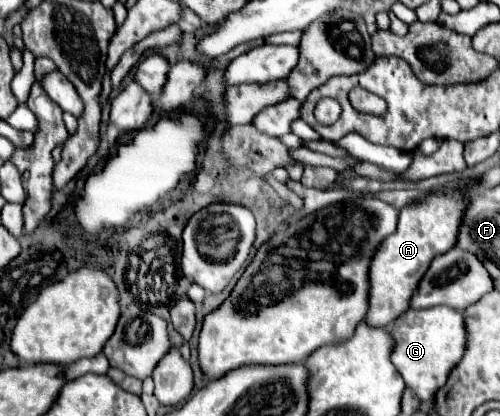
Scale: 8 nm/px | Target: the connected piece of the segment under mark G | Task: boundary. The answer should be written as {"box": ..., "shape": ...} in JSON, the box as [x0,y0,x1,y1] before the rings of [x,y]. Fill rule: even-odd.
{"box":[388,306,466,400],"shape":[[[434,306],[428,310],[406,310],[388,330],[394,338],[392,348],[392,364],[400,372],[406,382],[406,388],[414,390],[421,400],[434,397],[436,390],[444,386],[450,370],[460,362],[466,344],[466,330],[462,322],[462,314],[448,306]]]}

